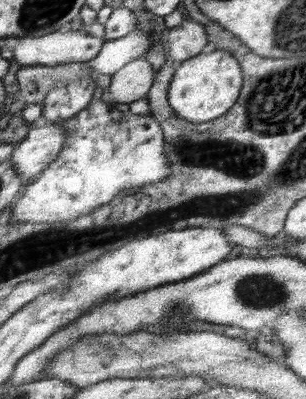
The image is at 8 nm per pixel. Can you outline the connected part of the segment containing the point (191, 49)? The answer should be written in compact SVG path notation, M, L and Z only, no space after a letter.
M185 19L182 24L169 29L166 34L165 47L169 51L167 59L171 57L175 66L181 65L202 54L208 41L206 27L203 24Z

